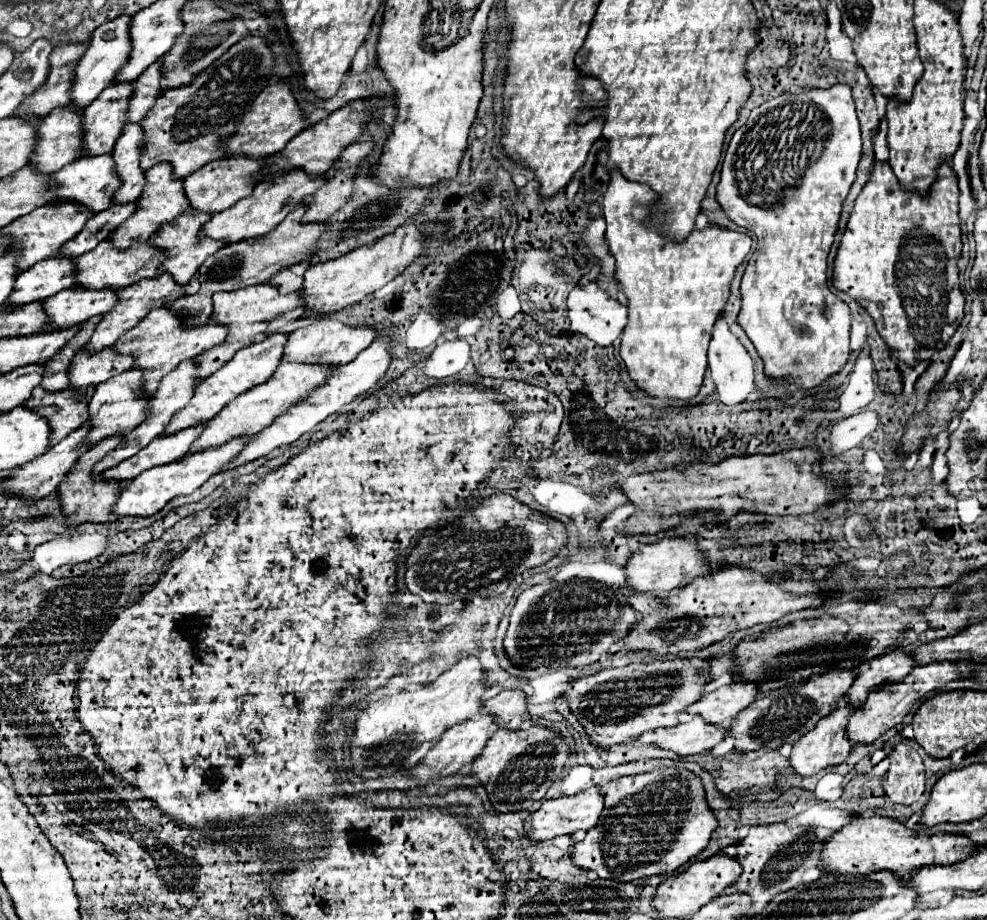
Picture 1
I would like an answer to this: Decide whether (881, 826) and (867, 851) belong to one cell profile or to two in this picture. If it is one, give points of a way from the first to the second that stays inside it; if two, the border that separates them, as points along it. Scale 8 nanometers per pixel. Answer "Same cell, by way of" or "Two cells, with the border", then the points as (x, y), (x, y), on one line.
Same cell, by way of (876, 839)

